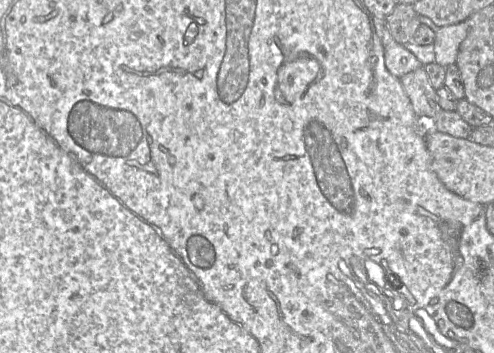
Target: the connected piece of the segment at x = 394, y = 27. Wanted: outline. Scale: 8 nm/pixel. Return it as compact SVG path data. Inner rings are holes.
M397 3L385 18L394 40L403 45L413 41L414 34L421 24L419 14L410 4Z

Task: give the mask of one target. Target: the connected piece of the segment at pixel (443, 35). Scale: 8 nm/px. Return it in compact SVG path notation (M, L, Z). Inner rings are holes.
M468 19L458 24L442 26L435 32L435 62L447 67L455 64L459 46L468 33Z

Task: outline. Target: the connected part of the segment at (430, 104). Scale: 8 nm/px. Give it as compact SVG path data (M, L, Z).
M424 66L405 74L400 80L420 119L434 119L443 110L437 90L431 85Z

